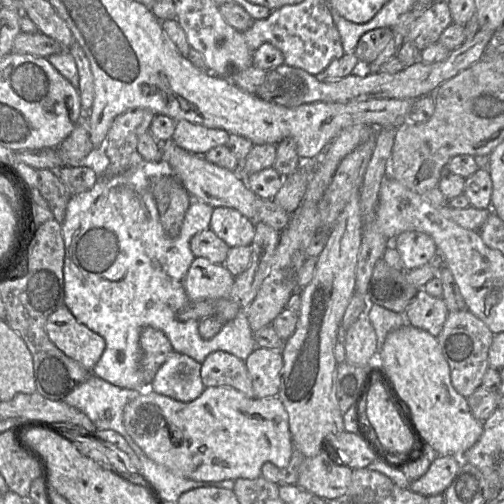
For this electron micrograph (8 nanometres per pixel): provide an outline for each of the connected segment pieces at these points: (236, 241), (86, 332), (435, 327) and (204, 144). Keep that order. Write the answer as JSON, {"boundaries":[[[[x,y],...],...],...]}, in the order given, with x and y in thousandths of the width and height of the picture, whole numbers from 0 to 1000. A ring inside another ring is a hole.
{"boundaries":[[[[458,411],[423,415],[417,454],[456,492],[498,486],[506,466],[506,440]]],[[[129,603],[95,627],[89,655],[121,696],[183,740],[210,687],[200,665],[159,641]]],[[[837,571],[829,575],[800,625],[808,643],[867,669],[877,655],[889,619],[877,589],[859,589]]],[[[351,238],[339,278],[369,300],[403,310],[425,292],[450,288],[454,268],[442,256],[411,254],[373,238]]]]}

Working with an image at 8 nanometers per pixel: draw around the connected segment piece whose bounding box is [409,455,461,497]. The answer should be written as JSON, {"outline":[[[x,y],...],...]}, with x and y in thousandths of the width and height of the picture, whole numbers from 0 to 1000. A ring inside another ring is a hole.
{"outline":[[[869,903],[837,946],[813,956],[812,970],[845,986],[879,980],[909,938],[913,925],[913,907]]]}

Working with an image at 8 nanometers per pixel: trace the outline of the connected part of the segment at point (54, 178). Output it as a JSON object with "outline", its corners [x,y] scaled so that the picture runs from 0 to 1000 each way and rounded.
{"outline":[[[81,333],[73,335],[73,345],[75,375],[93,399],[107,435],[123,444],[141,387],[111,339],[99,333]]]}

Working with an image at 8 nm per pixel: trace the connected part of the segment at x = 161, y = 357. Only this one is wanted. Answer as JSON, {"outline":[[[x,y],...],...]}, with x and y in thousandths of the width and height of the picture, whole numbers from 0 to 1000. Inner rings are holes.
{"outline":[[[300,647],[282,651],[276,669],[278,738],[290,762],[300,762],[312,734],[343,698],[343,688],[331,667]]]}

